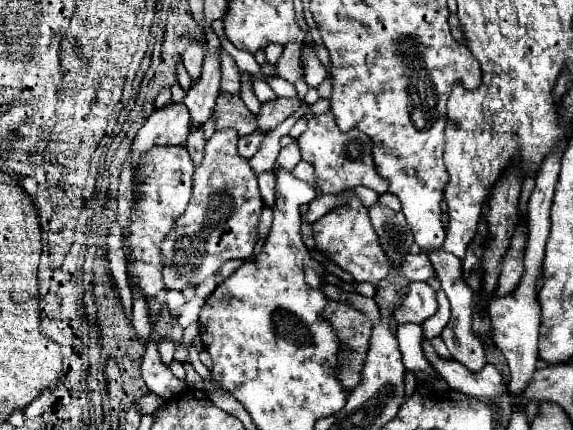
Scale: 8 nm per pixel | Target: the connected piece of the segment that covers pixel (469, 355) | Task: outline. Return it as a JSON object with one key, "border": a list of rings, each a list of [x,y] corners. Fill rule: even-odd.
{"border":[[[430,251],[430,261],[432,261],[434,269],[436,269],[436,277],[440,281],[440,287],[446,293],[446,297],[450,301],[450,307],[452,307],[452,317],[448,321],[448,327],[442,331],[440,337],[444,339],[452,359],[462,363],[470,371],[480,371],[486,365],[486,357],[484,357],[484,347],[482,347],[480,339],[472,331],[474,291],[470,289],[470,285],[462,277],[462,261],[458,257],[454,257],[452,253],[446,253],[446,251]]]}

